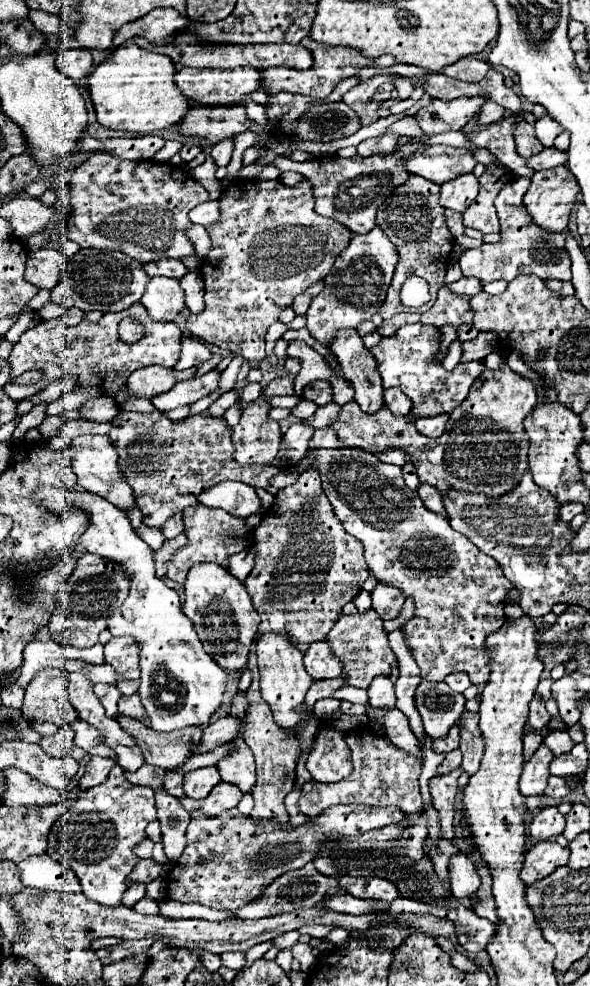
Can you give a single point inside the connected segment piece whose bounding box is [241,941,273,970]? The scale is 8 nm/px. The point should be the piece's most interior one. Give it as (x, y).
(256, 952)

